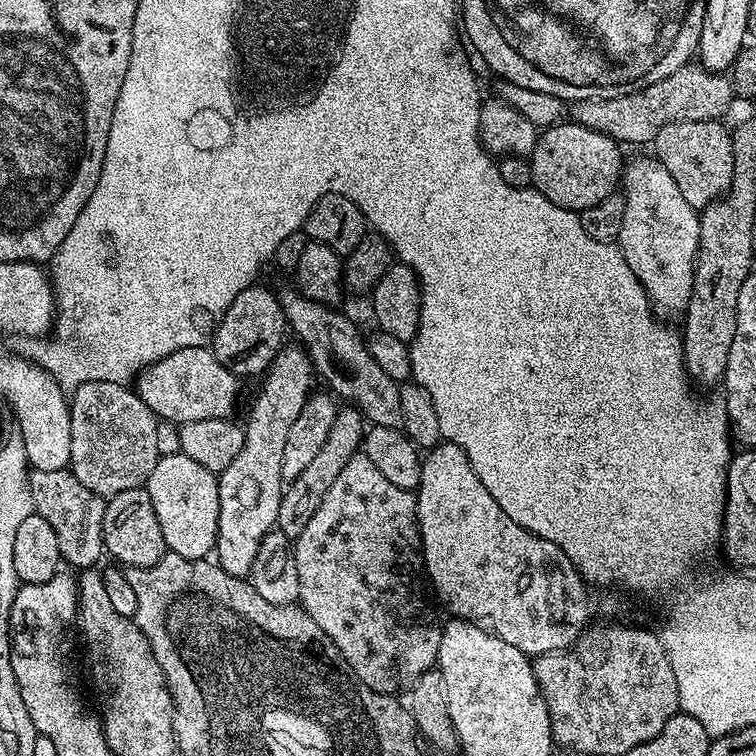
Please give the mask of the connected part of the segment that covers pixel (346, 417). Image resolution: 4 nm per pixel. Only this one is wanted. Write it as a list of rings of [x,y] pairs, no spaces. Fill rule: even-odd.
[[[344,406],[337,411],[334,426],[330,426],[330,435],[326,438],[322,450],[318,450],[310,466],[306,466],[306,470],[302,470],[298,478],[287,481],[284,496],[278,506],[276,528],[279,532],[289,538],[295,538],[302,534],[302,530],[306,530],[306,522],[310,522],[310,518],[314,518],[314,510],[322,506],[326,490],[330,490],[330,486],[338,479],[338,474],[346,467],[346,462],[350,462],[350,458],[354,458],[361,451],[365,431],[366,417],[359,408]]]

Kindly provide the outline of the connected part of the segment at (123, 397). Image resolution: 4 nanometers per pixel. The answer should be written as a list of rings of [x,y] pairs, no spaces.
[[[95,380],[89,384],[78,386],[74,389],[70,396],[70,400],[76,404],[76,444],[71,444],[71,458],[68,467],[69,471],[71,471],[76,478],[78,478],[78,482],[80,482],[82,486],[85,486],[88,490],[93,490],[105,500],[112,497],[114,494],[121,493],[125,490],[145,487],[150,478],[150,474],[154,471],[154,467],[161,457],[158,454],[157,426],[160,421],[159,417],[156,417],[156,415],[150,410],[150,406],[146,406],[146,402],[142,402],[139,391],[132,390],[132,392],[127,392],[128,390],[129,389],[123,384],[111,384],[105,380]]]

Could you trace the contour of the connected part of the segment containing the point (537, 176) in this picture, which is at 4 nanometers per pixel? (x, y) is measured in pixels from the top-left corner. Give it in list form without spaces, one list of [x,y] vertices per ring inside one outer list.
[[[565,122],[543,129],[537,135],[530,157],[532,184],[554,206],[579,214],[590,206],[598,206],[602,198],[613,195],[622,180],[621,145],[598,130]]]

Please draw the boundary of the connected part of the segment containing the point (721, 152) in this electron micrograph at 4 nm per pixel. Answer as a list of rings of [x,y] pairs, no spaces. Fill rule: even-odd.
[[[679,120],[667,126],[662,126],[653,140],[652,146],[656,158],[662,162],[666,170],[674,177],[674,182],[678,183],[678,190],[682,193],[682,198],[698,210],[704,209],[708,204],[725,195],[733,178],[733,140],[730,128],[726,128],[723,121],[703,120],[702,122],[686,122]]]

